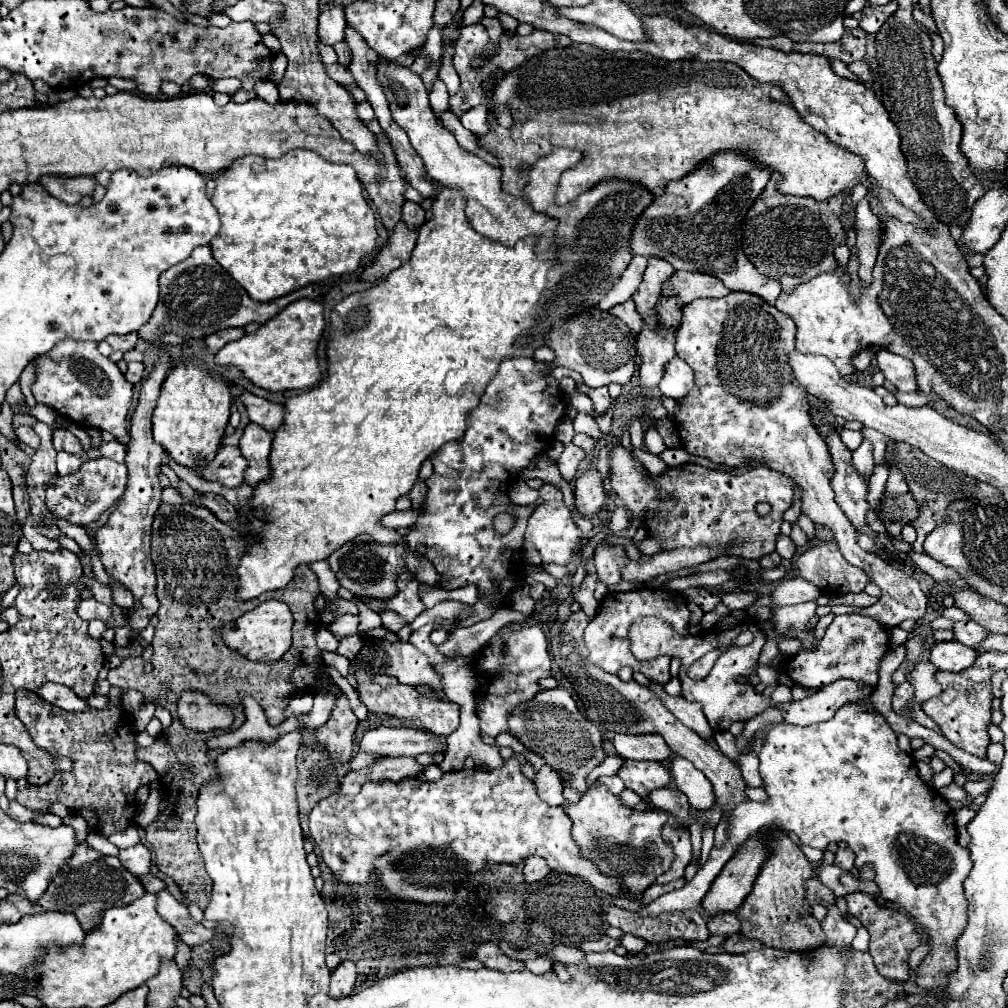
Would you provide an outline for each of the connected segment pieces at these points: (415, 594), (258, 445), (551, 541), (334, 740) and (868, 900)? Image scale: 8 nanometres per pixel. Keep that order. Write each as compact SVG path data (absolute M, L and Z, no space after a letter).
M404 568L404 576L400 576L400 592L396 592L392 600L362 600L362 602L378 614L384 610L392 610L398 616L402 616L407 624L411 624L418 614L426 610L420 600L420 584L422 580L418 580L408 568Z
M250 422L244 428L244 434L238 444L242 456L248 460L248 468L244 472L244 480L250 486L256 486L258 482L266 480L270 476L270 466L268 466L268 454L272 448L272 432L266 428L260 428L258 424Z
M542 502L534 510L534 514L528 518L526 542L532 542L538 548L544 562L554 562L554 564L566 566L574 556L578 556L578 552L574 552L574 548L580 542L580 538L582 538L582 532L574 524L572 514L564 502Z
M336 684L326 692L332 692L338 698L330 720L316 730L316 738L320 740L320 744L328 748L334 760L348 762L354 754L354 732L358 726L358 718L350 710L348 698L342 694L342 690Z
M852 892L846 896L846 902L848 902L848 914L856 916L870 934L868 952L876 964L876 970L884 978L890 978L890 980L908 980L910 978L908 956L922 942L918 926L908 916L904 916L902 912L880 906L880 902L866 892Z

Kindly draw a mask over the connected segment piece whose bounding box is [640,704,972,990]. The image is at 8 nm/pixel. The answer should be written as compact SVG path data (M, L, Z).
M846 704L836 717L826 722L812 726L792 726L781 722L772 726L766 732L758 758L760 778L768 800L762 803L748 800L738 804L732 810L732 820L728 820L728 838L724 840L724 846L710 850L708 860L698 868L696 876L688 884L656 898L652 904L644 906L640 914L656 916L660 912L698 910L700 900L704 900L712 880L720 874L724 864L750 838L750 834L764 826L780 826L784 832L794 832L802 844L818 850L826 850L830 842L846 842L846 846L856 854L856 868L862 868L864 864L874 866L874 882L880 888L880 896L904 908L924 928L930 952L918 966L918 986L928 990L944 988L948 972L956 970L956 936L960 936L968 924L968 902L962 882L972 868L972 860L968 848L958 844L954 810L930 784L918 776L912 756L898 748L896 734L888 722L866 704Z

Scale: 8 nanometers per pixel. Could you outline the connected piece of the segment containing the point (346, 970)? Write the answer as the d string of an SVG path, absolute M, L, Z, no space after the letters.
M346 960L340 962L340 966L332 972L332 980L330 980L330 996L332 998L344 998L352 994L356 982L356 966L354 962Z

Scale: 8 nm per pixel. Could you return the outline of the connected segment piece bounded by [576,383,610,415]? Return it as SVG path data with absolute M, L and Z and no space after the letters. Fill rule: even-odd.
M581 383L576 385L576 388L592 399L594 408L599 415L603 415L607 412L610 404L610 395L607 386L594 389Z

